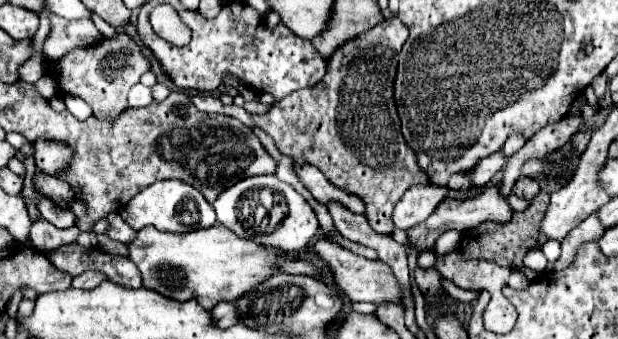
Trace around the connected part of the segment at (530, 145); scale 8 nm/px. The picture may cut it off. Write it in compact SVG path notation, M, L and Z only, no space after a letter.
M564 116L564 120L560 120L560 124L552 124L552 126L544 128L544 132L538 132L536 136L532 136L532 140L528 140L524 144L524 148L520 148L508 160L508 166L506 166L504 176L500 180L502 196L510 194L514 182L520 178L520 168L524 162L528 162L532 158L544 158L544 156L548 156L548 152L556 152L558 148L562 148L568 142L568 138L572 134L578 132L580 126L582 126L582 120Z

